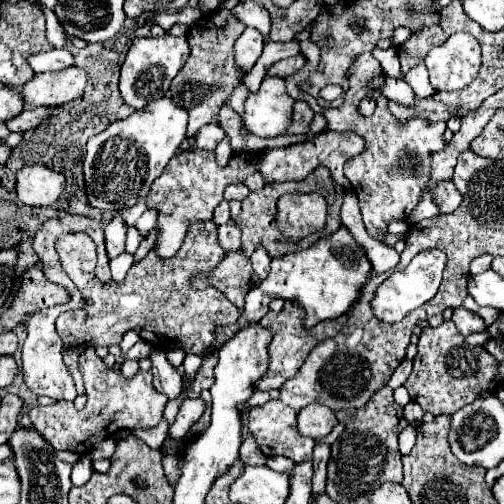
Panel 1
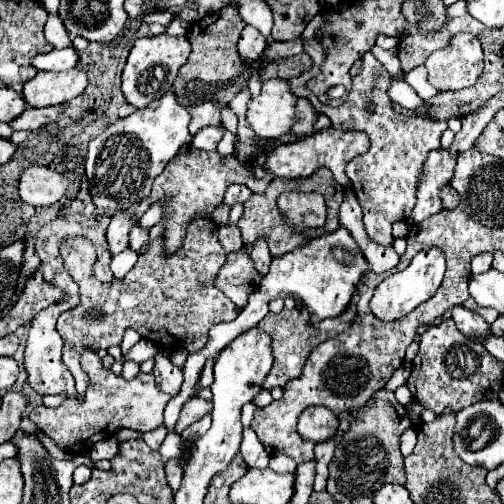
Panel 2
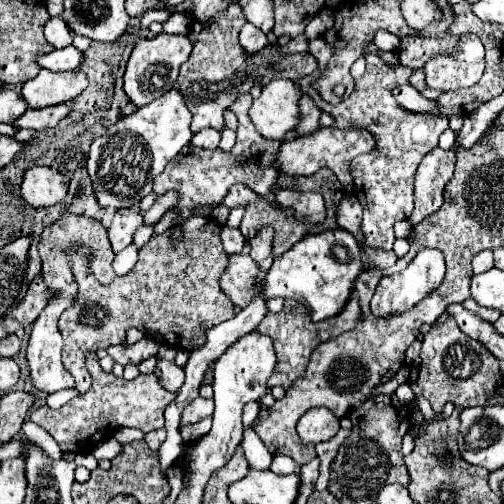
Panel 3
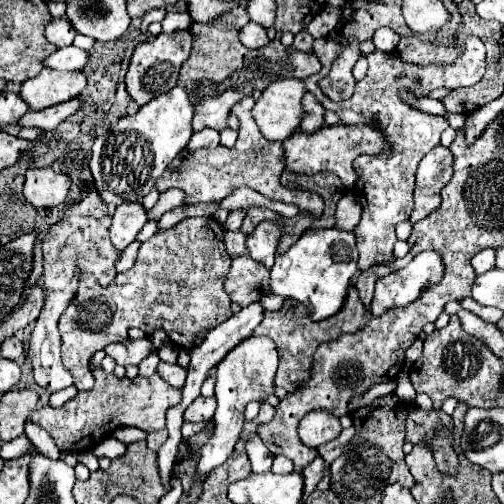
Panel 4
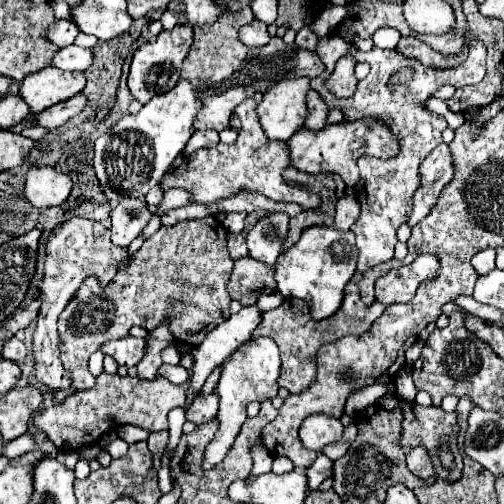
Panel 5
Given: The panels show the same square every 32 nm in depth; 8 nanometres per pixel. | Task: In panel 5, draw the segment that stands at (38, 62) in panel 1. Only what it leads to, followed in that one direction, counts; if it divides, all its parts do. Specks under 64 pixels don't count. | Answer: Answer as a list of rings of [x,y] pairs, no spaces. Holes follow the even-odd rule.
[[[76,44],[62,48],[56,56],[54,56],[54,66],[60,70],[78,70],[78,72],[86,72],[94,62],[94,54],[90,48],[80,48]]]

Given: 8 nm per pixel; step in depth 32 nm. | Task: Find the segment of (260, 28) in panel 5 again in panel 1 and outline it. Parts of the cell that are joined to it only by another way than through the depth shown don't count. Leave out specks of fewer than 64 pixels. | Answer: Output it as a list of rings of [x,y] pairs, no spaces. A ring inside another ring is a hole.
[[[246,28],[234,46],[236,64],[240,64],[240,70],[248,72],[260,58],[262,48],[264,48],[264,36],[256,28]]]

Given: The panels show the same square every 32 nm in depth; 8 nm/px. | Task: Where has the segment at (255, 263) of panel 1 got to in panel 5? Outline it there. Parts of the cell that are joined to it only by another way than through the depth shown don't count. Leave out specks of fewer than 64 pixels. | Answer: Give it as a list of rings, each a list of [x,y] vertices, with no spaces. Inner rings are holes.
[[[270,212],[270,214],[262,216],[246,232],[250,258],[256,258],[260,262],[274,266],[278,256],[284,250],[288,226],[290,226],[290,216],[286,212]]]

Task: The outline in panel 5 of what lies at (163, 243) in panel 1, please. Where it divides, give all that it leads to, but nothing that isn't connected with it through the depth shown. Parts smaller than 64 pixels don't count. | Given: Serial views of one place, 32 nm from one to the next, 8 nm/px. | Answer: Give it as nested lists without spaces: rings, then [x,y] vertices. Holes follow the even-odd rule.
[[[254,98],[244,100],[240,106],[236,106],[234,114],[242,122],[242,128],[238,130],[238,140],[234,144],[218,144],[214,148],[200,148],[194,156],[180,154],[174,160],[172,168],[164,174],[162,188],[164,190],[186,188],[188,192],[192,192],[192,198],[196,202],[220,202],[242,190],[250,190],[276,202],[296,202],[304,210],[318,208],[320,198],[314,192],[302,186],[292,186],[284,182],[282,170],[290,162],[288,144],[280,140],[270,140],[264,134],[256,116],[256,100]]]

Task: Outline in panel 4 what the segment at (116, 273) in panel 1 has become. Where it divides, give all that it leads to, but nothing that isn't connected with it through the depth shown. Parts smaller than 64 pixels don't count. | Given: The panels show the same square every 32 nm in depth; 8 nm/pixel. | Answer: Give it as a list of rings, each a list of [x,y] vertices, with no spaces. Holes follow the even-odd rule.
[[[134,240],[134,242],[122,252],[120,260],[116,262],[116,270],[118,270],[118,272],[124,272],[124,270],[128,270],[128,268],[134,264],[134,254],[138,252],[138,248],[140,248],[140,242]]]

